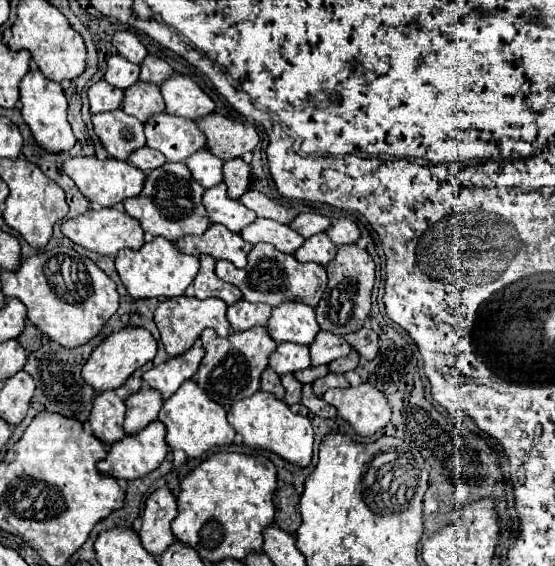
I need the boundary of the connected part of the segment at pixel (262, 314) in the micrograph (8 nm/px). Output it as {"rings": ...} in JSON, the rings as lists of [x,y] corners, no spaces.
{"rings":[[[245,299],[233,303],[229,309],[227,309],[227,319],[231,323],[231,327],[235,331],[243,331],[243,329],[249,329],[249,327],[255,327],[255,325],[267,325],[267,319],[271,315],[271,305],[265,305],[265,303],[249,303]]]}

